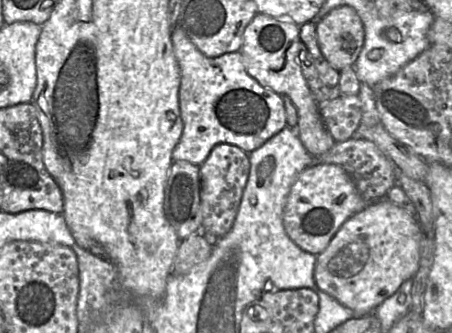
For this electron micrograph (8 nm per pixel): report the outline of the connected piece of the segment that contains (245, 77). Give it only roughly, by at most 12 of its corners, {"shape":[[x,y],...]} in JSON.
{"shape":[[179,24],[173,161],[249,154],[287,126],[240,52],[208,58]]}

